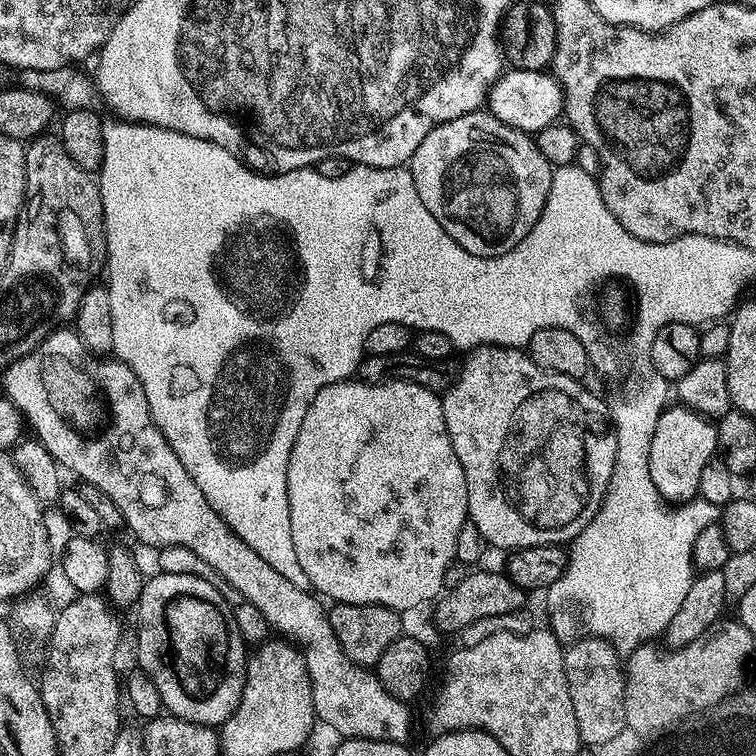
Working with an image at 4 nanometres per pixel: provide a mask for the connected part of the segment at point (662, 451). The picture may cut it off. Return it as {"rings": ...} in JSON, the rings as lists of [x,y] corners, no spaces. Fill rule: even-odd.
{"rings":[[[683,406],[665,407],[664,413],[658,418],[658,426],[654,426],[654,438],[650,442],[650,479],[658,486],[658,494],[669,502],[687,502],[700,491],[698,481],[702,478],[702,469],[706,462],[714,459],[718,452],[716,426],[709,417],[700,416],[692,408]]]}

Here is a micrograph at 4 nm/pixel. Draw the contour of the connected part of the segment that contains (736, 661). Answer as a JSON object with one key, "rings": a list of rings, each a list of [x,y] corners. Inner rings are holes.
{"rings":[[[721,619],[705,636],[699,636],[681,648],[655,648],[657,645],[652,642],[635,648],[627,657],[624,668],[627,726],[637,729],[643,724],[650,730],[659,730],[673,717],[700,708],[704,703],[716,700],[721,692],[743,684],[746,679],[744,667],[752,656],[754,641],[750,638],[750,630],[746,630],[739,619],[728,619]],[[640,708],[644,711],[644,720],[640,719]]]}

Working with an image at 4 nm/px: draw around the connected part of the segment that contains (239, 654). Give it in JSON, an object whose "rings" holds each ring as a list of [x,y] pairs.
{"rings":[[[190,574],[149,575],[140,591],[140,602],[136,612],[136,660],[139,671],[145,672],[158,686],[165,709],[171,715],[186,722],[223,726],[238,710],[242,690],[246,682],[245,637],[241,625],[232,617],[229,597],[223,596],[215,584],[206,582],[201,576]]]}

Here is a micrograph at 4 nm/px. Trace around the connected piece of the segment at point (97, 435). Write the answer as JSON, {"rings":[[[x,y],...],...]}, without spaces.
{"rings":[[[60,326],[57,327],[53,332],[50,333],[50,335],[47,336],[47,338],[44,339],[44,341],[38,345],[38,347],[33,350],[30,354],[26,354],[24,357],[21,358],[21,360],[15,360],[12,364],[9,364],[7,368],[3,369],[2,376],[4,376],[4,392],[3,395],[20,411],[20,415],[24,417],[27,427],[29,429],[32,428],[34,431],[35,439],[38,439],[42,442],[42,446],[46,446],[46,450],[50,450],[50,454],[55,458],[57,464],[60,465],[61,469],[67,470],[68,468],[70,471],[73,472],[76,476],[81,476],[79,479],[83,481],[83,483],[86,484],[93,484],[94,487],[96,487],[98,490],[102,490],[102,494],[106,494],[110,499],[114,502],[114,506],[118,506],[118,510],[120,511],[120,519],[123,521],[123,523],[126,525],[128,524],[128,528],[130,531],[133,532],[134,535],[137,536],[138,539],[141,540],[144,544],[156,544],[155,547],[157,549],[165,548],[166,546],[186,546],[190,550],[194,550],[194,554],[198,554],[198,558],[202,558],[202,562],[207,562],[211,568],[214,570],[218,570],[218,574],[222,574],[222,578],[226,578],[226,582],[230,586],[234,586],[234,590],[236,591],[236,596],[239,597],[239,599],[244,599],[246,603],[253,604],[254,607],[256,607],[256,612],[258,615],[261,616],[262,619],[265,620],[266,623],[269,624],[270,627],[273,628],[273,633],[281,634],[283,637],[289,638],[291,641],[294,641],[299,647],[302,649],[304,653],[304,660],[307,662],[307,670],[310,674],[310,682],[312,683],[312,697],[314,698],[314,710],[316,711],[316,718],[317,721],[321,725],[323,724],[329,724],[330,727],[333,728],[334,731],[337,732],[337,737],[340,738],[347,738],[350,736],[353,736],[354,738],[378,738],[379,740],[385,740],[386,742],[398,742],[399,744],[405,743],[409,738],[408,735],[412,732],[412,716],[410,713],[408,713],[409,705],[405,703],[405,701],[399,700],[398,698],[394,698],[392,695],[388,693],[387,690],[384,689],[382,686],[382,682],[379,678],[376,677],[375,671],[371,667],[362,665],[362,664],[354,664],[352,663],[352,660],[350,658],[346,658],[346,654],[342,650],[342,646],[338,642],[338,638],[334,638],[334,630],[330,626],[330,622],[328,621],[328,613],[326,611],[325,605],[320,605],[319,602],[321,601],[317,599],[315,595],[311,591],[309,591],[308,588],[303,588],[302,586],[294,586],[294,582],[290,582],[290,578],[285,578],[283,574],[278,574],[278,570],[274,570],[274,566],[270,566],[270,562],[265,562],[263,558],[258,558],[258,554],[254,554],[254,550],[250,550],[250,546],[246,546],[246,542],[242,542],[242,538],[238,538],[238,534],[234,534],[234,530],[230,530],[230,526],[226,526],[226,522],[221,518],[218,513],[215,512],[214,509],[210,506],[210,502],[206,502],[206,498],[202,494],[202,490],[198,490],[198,486],[194,482],[194,478],[190,478],[190,474],[186,474],[186,466],[182,466],[182,458],[178,458],[178,454],[174,454],[174,450],[170,446],[170,442],[166,442],[166,438],[162,434],[162,430],[158,430],[158,426],[154,421],[152,421],[152,415],[150,414],[150,406],[146,402],[146,390],[142,390],[142,382],[138,382],[138,378],[134,374],[134,370],[130,370],[130,366],[126,366],[124,363],[122,363],[121,360],[117,360],[115,358],[101,358],[97,353],[91,352],[88,347],[82,342],[82,338],[75,330],[73,330],[71,327],[68,326]]]}

